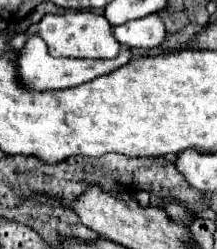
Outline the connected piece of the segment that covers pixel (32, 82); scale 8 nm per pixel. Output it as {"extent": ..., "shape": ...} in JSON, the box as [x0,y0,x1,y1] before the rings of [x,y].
{"extent":[16,37,130,91],"shape":[[[30,37],[28,43],[24,45],[24,49],[20,51],[18,61],[16,61],[16,79],[18,79],[20,87],[24,87],[26,91],[60,91],[60,89],[82,85],[82,83],[92,81],[100,75],[112,73],[114,69],[122,67],[128,61],[130,61],[130,51],[120,51],[120,55],[116,59],[110,59],[110,61],[102,61],[102,59],[54,59],[48,55],[46,45],[40,37]]]}

